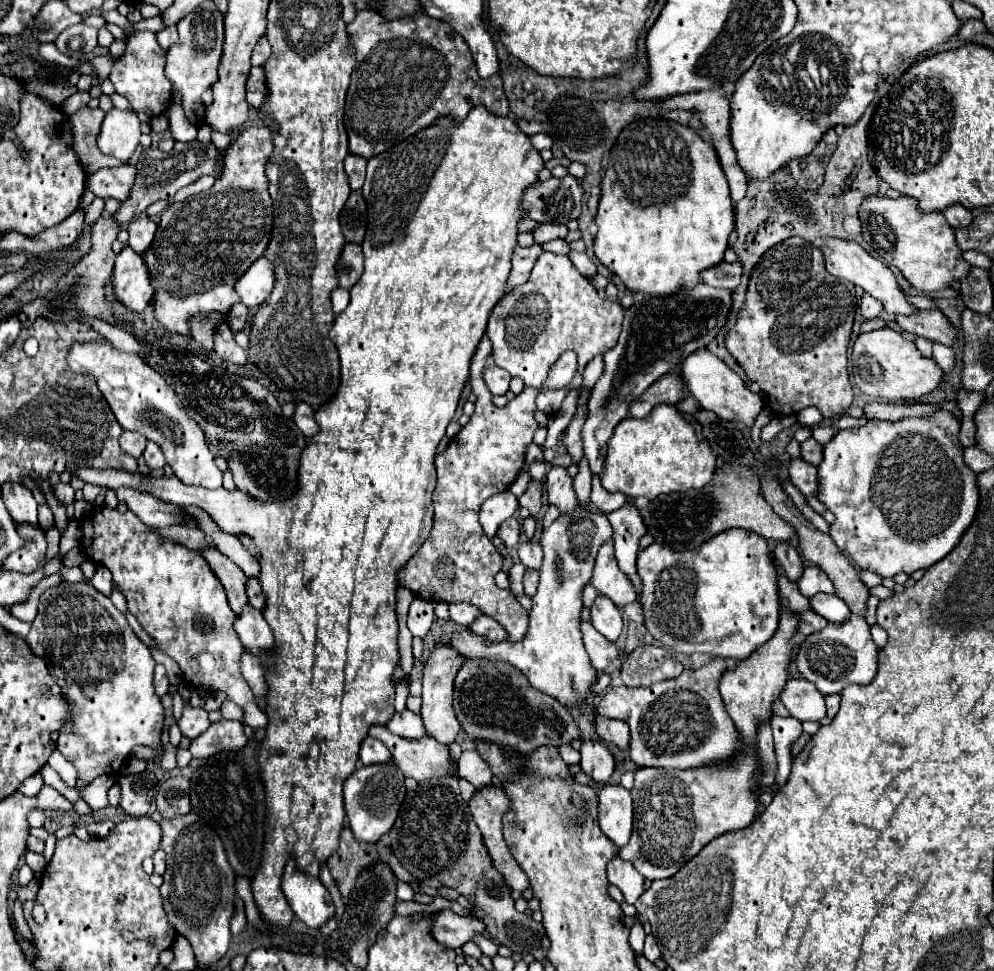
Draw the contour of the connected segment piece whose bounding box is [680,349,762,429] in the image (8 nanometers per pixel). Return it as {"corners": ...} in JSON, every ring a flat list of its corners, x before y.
{"corners":[[708,349,694,351,690,357,686,357,680,363,680,377,686,383,688,391,698,399,698,403,704,409,714,411,720,419,738,421,750,429,758,413,762,411,762,397,758,393,752,393,746,387,746,383,724,361,718,359,714,353,710,353]]}

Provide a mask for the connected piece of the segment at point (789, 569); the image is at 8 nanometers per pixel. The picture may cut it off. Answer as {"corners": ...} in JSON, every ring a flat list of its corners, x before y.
{"corners":[[776,543,776,547,772,549,772,557,778,561,778,565,784,569,784,573,796,581,800,575,802,575,802,559,800,559,800,553,792,547,792,545,786,545,786,543]]}

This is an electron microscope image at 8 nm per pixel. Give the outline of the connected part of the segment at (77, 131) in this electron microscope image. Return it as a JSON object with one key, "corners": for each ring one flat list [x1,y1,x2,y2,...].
{"corners":[[82,107,80,111,76,111,68,117,72,137,74,137,72,147,88,173,96,173,98,169,104,169,110,165,118,165,118,161,114,161,114,157,102,155,96,147,96,135,100,131,104,115,106,113,102,109,96,109,96,113,94,113,90,107]]}

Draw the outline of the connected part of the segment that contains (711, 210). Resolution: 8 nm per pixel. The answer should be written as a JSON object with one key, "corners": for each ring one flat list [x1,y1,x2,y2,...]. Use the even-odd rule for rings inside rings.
{"corners":[[648,117,648,119,640,119,630,123,620,135,618,141,614,143,614,149,610,151,610,159,602,177,602,195,600,195,600,203,598,203,598,213,596,213,596,225,598,225,598,233,594,237,594,253,600,259,602,265,606,265,614,275,620,277,620,281,630,289,630,291,642,291,646,295,670,295,674,291,678,291,684,285,696,285,700,281,700,271,714,267,722,261,724,251,728,247,728,235,734,231,734,207,732,207,732,199,730,199,730,189,728,189,728,181,726,175,720,167,718,155,712,147,712,143,704,141,692,127,688,125,680,125,676,121,666,121,666,119,656,119,656,117]]}

